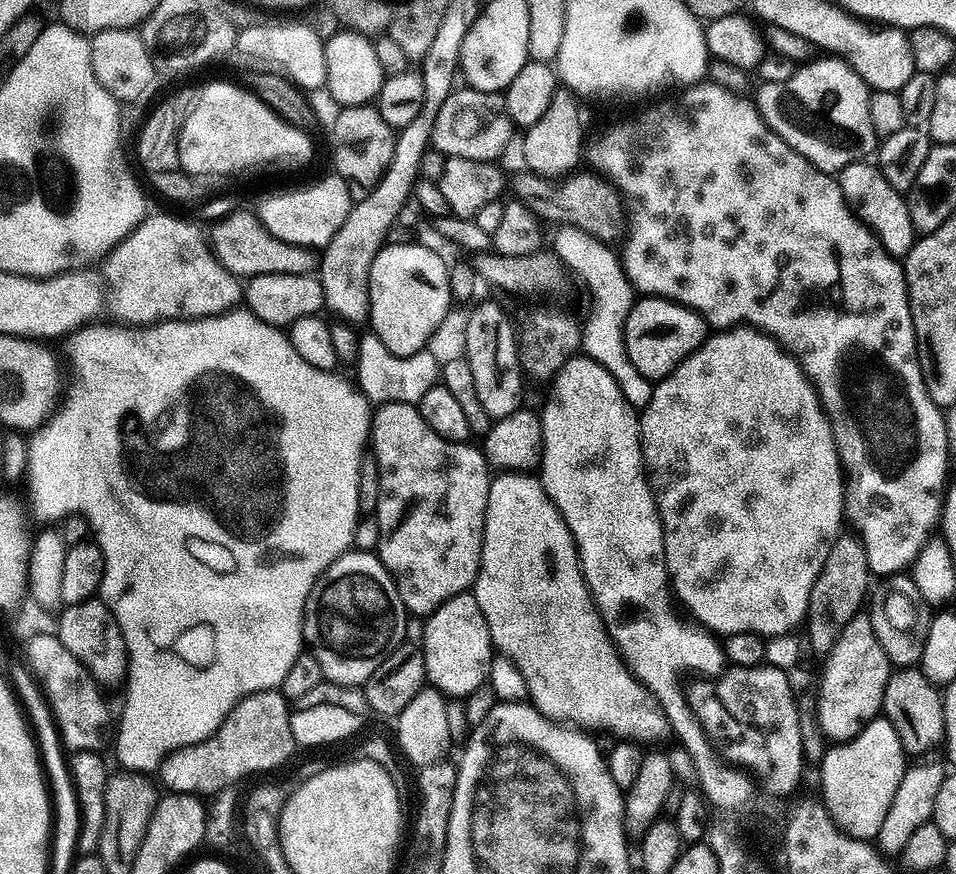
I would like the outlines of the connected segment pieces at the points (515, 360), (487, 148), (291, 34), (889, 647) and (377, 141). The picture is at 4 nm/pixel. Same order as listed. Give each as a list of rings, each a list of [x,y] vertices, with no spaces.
[[[484,300],[468,316],[464,324],[464,349],[462,355],[470,362],[474,373],[474,387],[478,402],[482,402],[486,414],[499,418],[521,407],[520,395],[524,392],[525,377],[520,370],[520,355],[516,349],[517,329],[508,316],[492,300]]]
[[[467,86],[461,89],[461,92],[460,89],[453,91],[446,102],[442,102],[442,110],[438,110],[438,118],[432,127],[431,147],[445,157],[499,161],[514,133],[514,126],[504,113],[501,97],[491,92],[477,92]]]
[[[273,22],[270,26],[253,26],[250,29],[239,30],[236,34],[235,51],[249,56],[252,60],[261,60],[264,63],[261,65],[279,70],[301,90],[325,87],[324,42],[319,40],[311,23],[280,24],[280,22]]]
[[[897,574],[881,579],[877,584],[870,596],[870,615],[874,634],[878,634],[882,650],[886,650],[886,658],[893,666],[919,665],[922,650],[926,650],[926,634],[934,615],[933,605],[918,590],[911,575]]]
[[[359,104],[341,107],[334,128],[330,131],[330,138],[335,175],[342,177],[348,184],[348,193],[352,195],[353,201],[366,198],[366,194],[390,166],[396,141],[394,129],[384,121],[379,108],[372,104]]]

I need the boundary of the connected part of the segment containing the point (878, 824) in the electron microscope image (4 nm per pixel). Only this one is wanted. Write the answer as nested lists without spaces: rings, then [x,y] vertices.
[[[877,718],[871,720],[854,739],[833,743],[831,747],[820,764],[819,795],[822,802],[827,806],[838,827],[846,834],[859,840],[875,841],[878,830],[882,830],[882,821],[894,802],[898,782],[902,782],[902,774],[906,767],[906,753],[902,742],[889,720]]]

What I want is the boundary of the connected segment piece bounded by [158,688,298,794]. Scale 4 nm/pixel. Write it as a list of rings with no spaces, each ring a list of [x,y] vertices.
[[[274,688],[251,692],[232,707],[215,734],[171,752],[160,763],[159,783],[164,783],[169,793],[215,794],[223,788],[239,785],[239,780],[247,776],[256,776],[286,763],[297,748],[290,730],[290,701]]]

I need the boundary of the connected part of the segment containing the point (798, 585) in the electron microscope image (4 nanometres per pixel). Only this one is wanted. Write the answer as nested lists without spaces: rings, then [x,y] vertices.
[[[733,326],[723,330],[716,330],[709,335],[708,339],[700,345],[698,350],[694,350],[679,364],[674,371],[668,376],[655,381],[650,402],[639,413],[640,418],[640,456],[644,459],[644,471],[648,477],[648,484],[652,488],[652,496],[656,500],[656,509],[660,515],[660,525],[664,531],[664,561],[668,567],[668,578],[672,586],[675,599],[688,607],[687,615],[691,617],[697,625],[703,626],[707,631],[715,634],[720,638],[727,638],[732,635],[756,635],[761,638],[771,638],[774,636],[786,636],[795,633],[796,627],[805,623],[808,615],[808,607],[811,604],[811,591],[814,590],[815,583],[818,582],[819,575],[826,566],[827,558],[830,556],[830,550],[835,542],[841,536],[843,524],[846,524],[846,475],[844,466],[840,462],[840,452],[834,442],[832,433],[832,423],[828,421],[828,415],[824,412],[823,405],[820,404],[820,395],[812,385],[804,367],[800,365],[796,357],[776,340],[775,337],[769,336],[767,332],[761,332],[759,328],[751,326]]]

